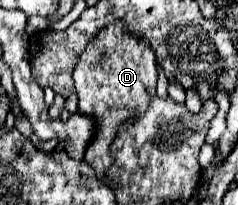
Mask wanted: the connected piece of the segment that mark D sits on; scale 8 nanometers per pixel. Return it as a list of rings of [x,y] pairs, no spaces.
[[[118,21],[118,23],[110,23],[108,27],[104,27],[98,35],[98,39],[94,39],[94,43],[90,43],[86,47],[86,51],[82,53],[80,57],[80,63],[76,65],[74,69],[74,85],[76,85],[76,93],[78,93],[78,111],[82,115],[90,115],[94,119],[94,137],[86,149],[86,155],[84,159],[94,167],[98,179],[110,187],[116,187],[108,177],[106,177],[106,171],[112,167],[114,159],[112,159],[112,153],[110,153],[110,143],[112,139],[116,137],[118,133],[118,127],[134,117],[142,117],[144,111],[148,109],[148,103],[152,97],[156,97],[156,77],[158,77],[158,71],[156,71],[156,61],[154,61],[154,51],[148,47],[146,41],[142,39],[136,39],[134,35],[128,35],[124,25]]]

